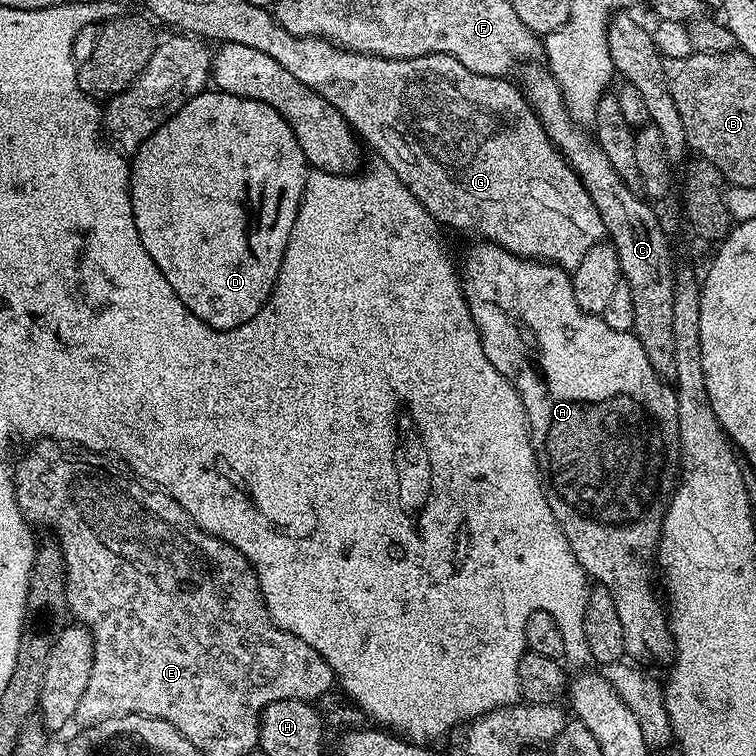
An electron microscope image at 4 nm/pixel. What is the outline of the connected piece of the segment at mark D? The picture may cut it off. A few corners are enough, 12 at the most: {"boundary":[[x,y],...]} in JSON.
{"boundary":[[205,90],[131,157],[134,226],[198,319],[272,293],[310,165]]}

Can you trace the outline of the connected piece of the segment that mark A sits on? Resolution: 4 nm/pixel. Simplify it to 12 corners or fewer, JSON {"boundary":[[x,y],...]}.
{"boundary":[[476,242],[462,287],[624,651],[671,665],[652,572],[676,389],[569,273]]}

